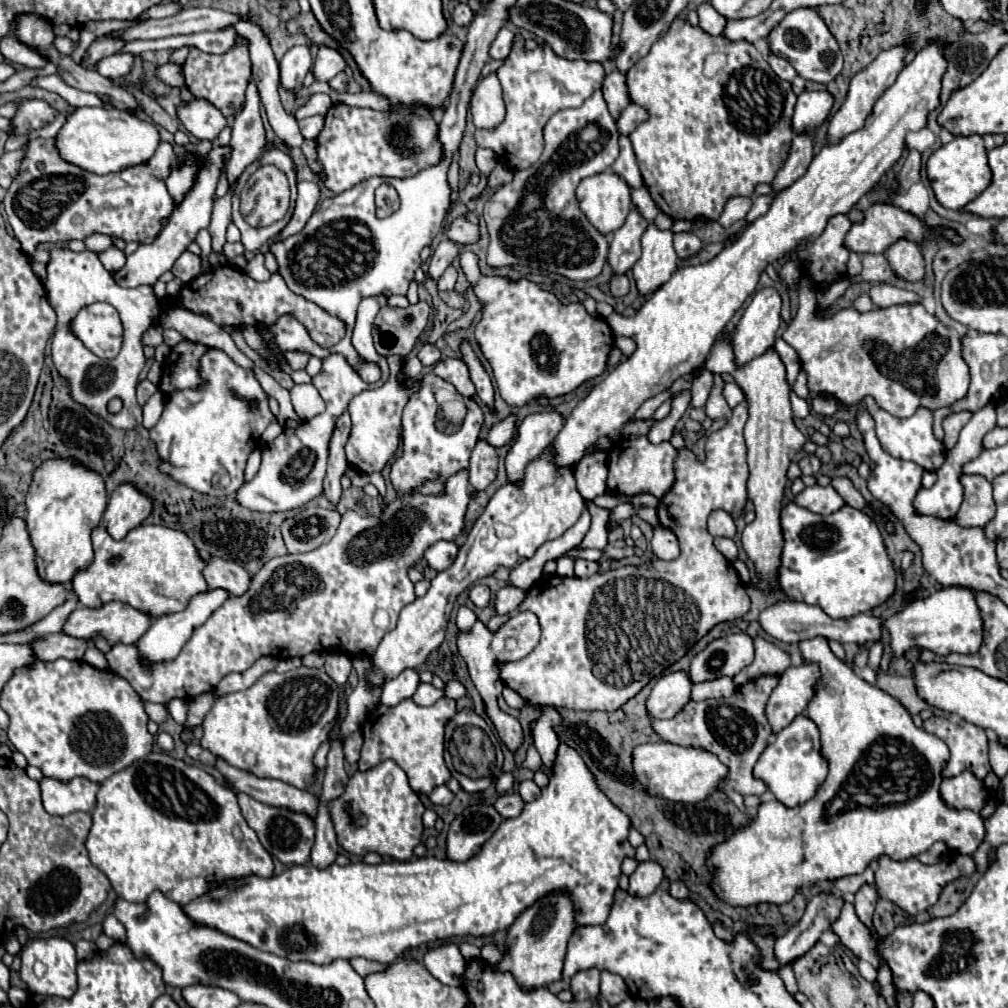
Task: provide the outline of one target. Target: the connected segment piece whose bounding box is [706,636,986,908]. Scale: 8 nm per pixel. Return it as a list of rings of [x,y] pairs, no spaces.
[[[824,636],[800,640],[798,648],[804,662],[818,664],[820,668],[816,692],[808,702],[806,712],[820,728],[820,754],[828,762],[828,776],[814,798],[806,804],[787,808],[778,800],[762,802],[758,806],[758,814],[748,826],[736,830],[736,834],[720,842],[720,846],[712,846],[712,854],[706,858],[706,868],[710,872],[710,886],[714,894],[728,906],[748,908],[764,902],[784,904],[790,902],[800,888],[812,888],[822,880],[838,880],[860,874],[872,860],[884,854],[892,860],[914,858],[938,840],[950,850],[972,854],[986,834],[980,814],[950,808],[940,798],[948,746],[940,738],[916,728],[908,710],[896,698],[858,678],[850,666],[832,654]]]

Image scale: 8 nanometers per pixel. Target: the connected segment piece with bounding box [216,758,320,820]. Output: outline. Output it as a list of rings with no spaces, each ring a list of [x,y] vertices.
[[[222,758],[216,760],[216,768],[230,782],[234,782],[238,792],[248,794],[258,802],[268,804],[268,806],[276,806],[276,808],[286,808],[292,812],[300,812],[312,820],[316,818],[316,810],[318,810],[320,800],[312,792],[300,790],[292,784],[274,780],[274,778],[258,778],[250,772],[244,772],[244,770],[238,770],[238,768],[226,764]]]

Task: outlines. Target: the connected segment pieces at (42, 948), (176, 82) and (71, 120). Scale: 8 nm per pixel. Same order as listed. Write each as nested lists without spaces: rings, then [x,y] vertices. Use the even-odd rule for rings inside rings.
[[[38,938],[32,940],[24,950],[22,950],[22,970],[20,970],[20,978],[26,982],[28,990],[34,994],[42,994],[42,996],[58,996],[58,998],[70,998],[76,988],[78,988],[78,980],[76,980],[76,950],[74,944],[68,942],[66,938]],[[40,960],[42,962],[42,972],[40,978],[34,976],[34,962]]]
[[[164,64],[158,68],[158,76],[170,86],[184,86],[184,74],[180,64]]]
[[[76,108],[66,118],[66,124],[58,130],[54,140],[60,156],[66,162],[72,162],[74,166],[80,166],[94,174],[110,174],[150,160],[156,152],[160,136],[154,124],[138,120],[130,112],[106,108]]]

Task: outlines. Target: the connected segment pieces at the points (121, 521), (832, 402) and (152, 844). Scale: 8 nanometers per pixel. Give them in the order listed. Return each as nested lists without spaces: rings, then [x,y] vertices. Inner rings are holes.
[[[122,484],[112,492],[100,526],[104,526],[114,540],[122,540],[132,528],[140,526],[150,512],[152,502],[148,496],[140,494],[132,484]]]
[[[826,394],[814,396],[810,406],[820,416],[834,416],[836,414],[836,398],[834,396],[826,396]]]
[[[150,752],[140,762],[104,780],[96,808],[90,814],[92,830],[86,840],[90,862],[108,876],[114,892],[128,902],[144,902],[154,890],[160,890],[168,900],[186,906],[210,892],[208,876],[214,876],[222,884],[226,880],[244,880],[248,876],[270,878],[274,874],[272,856],[246,824],[236,794],[218,784],[202,768],[174,760],[164,752]]]

